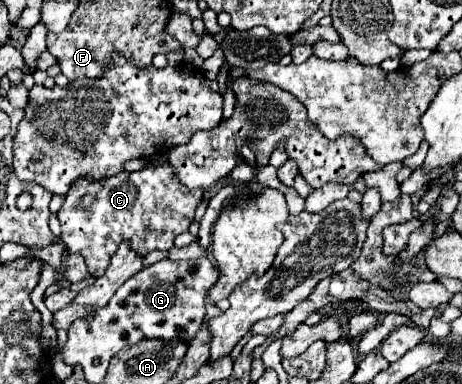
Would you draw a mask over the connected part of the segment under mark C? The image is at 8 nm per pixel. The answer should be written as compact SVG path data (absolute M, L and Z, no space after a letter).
M169 164L139 172L119 172L105 180L79 178L71 184L65 204L57 214L63 230L61 240L69 254L81 254L85 258L91 274L97 278L103 276L123 238L131 238L133 246L145 254L173 248L175 236L189 230L201 198L203 190L183 186Z

